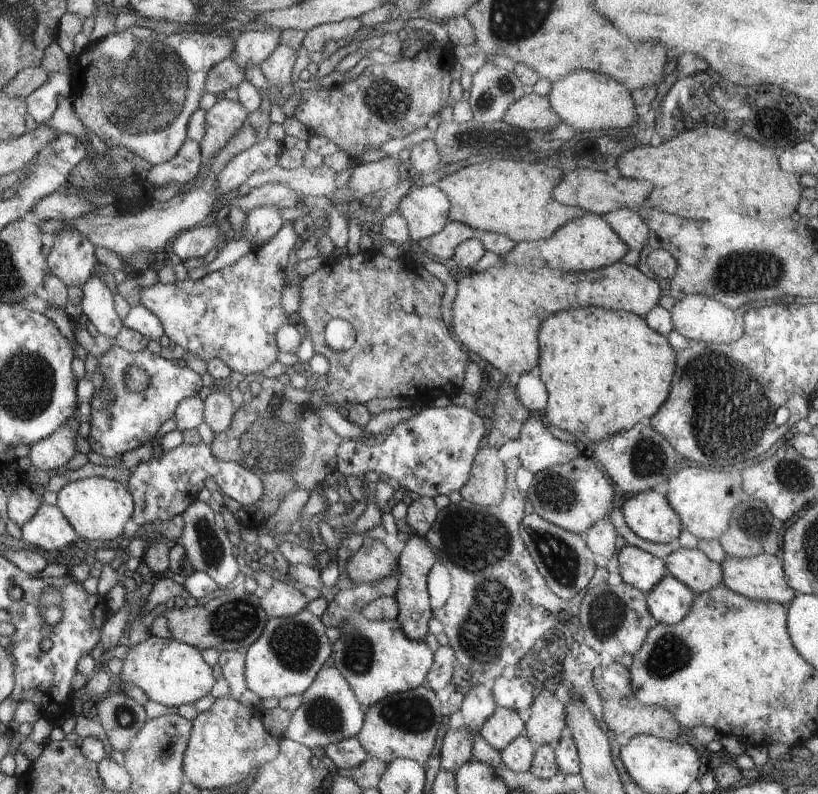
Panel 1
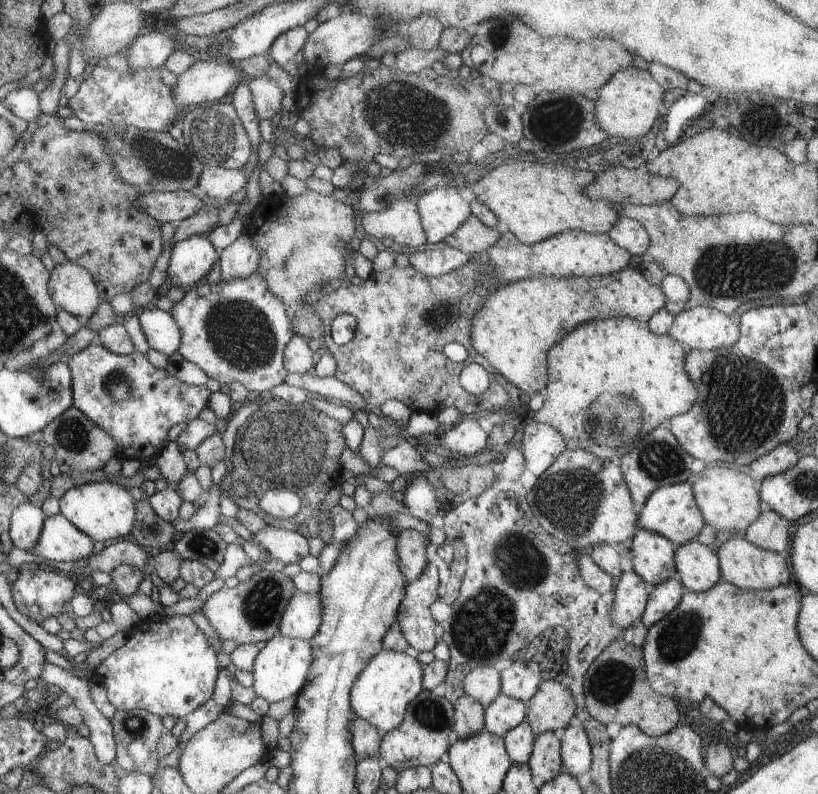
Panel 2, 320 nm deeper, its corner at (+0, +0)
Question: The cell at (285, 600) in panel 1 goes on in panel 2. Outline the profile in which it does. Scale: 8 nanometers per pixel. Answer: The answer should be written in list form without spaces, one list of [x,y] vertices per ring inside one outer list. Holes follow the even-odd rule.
[[[295,591],[282,614],[280,635],[310,641],[318,633],[321,620],[320,594]]]

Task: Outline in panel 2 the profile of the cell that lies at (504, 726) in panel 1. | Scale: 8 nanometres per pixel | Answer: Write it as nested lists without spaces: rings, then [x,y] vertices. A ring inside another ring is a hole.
[[[503,693],[484,710],[483,731],[503,737],[512,728],[520,726],[526,719],[527,706],[522,700],[510,698]]]

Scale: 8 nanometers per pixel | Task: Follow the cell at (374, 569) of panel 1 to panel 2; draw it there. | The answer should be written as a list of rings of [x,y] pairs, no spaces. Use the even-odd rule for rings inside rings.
[[[400,530],[396,533],[396,552],[402,576],[407,583],[422,576],[429,560],[426,555],[428,538],[416,530]]]

